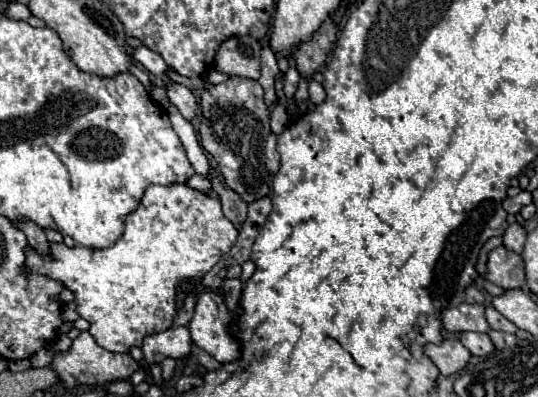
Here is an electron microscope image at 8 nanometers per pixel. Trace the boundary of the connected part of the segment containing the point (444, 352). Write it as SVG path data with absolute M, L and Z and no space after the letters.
M444 340L440 346L428 344L424 348L424 354L434 362L434 366L440 370L442 376L452 376L460 372L468 360L470 352L460 344L460 340Z

